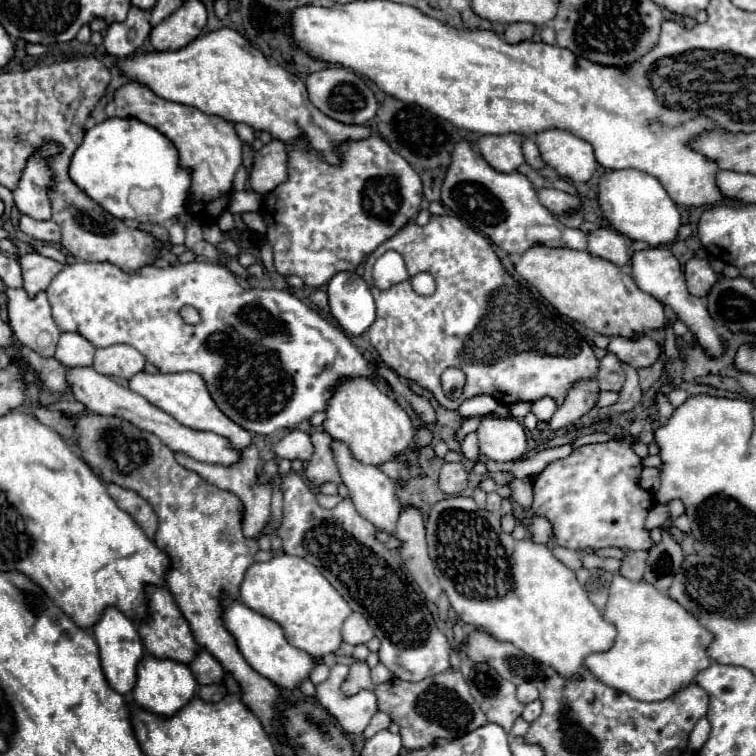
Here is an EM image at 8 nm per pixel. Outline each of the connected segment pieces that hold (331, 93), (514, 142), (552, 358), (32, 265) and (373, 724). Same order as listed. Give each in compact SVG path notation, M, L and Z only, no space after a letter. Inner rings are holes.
M334 66L334 68L324 68L320 72L314 72L306 80L306 88L310 94L310 102L320 112L324 112L326 116L330 116L332 120L338 120L342 124L366 124L376 114L376 98L372 94L372 90L366 86L366 82L362 78L358 78L348 68Z
M522 134L482 136L478 140L478 150L494 170L514 172L524 162L522 142L524 142Z
M432 216L426 226L408 222L398 234L380 244L366 258L364 280L372 290L378 312L376 322L368 330L374 350L380 354L386 366L398 372L398 376L410 378L428 388L444 408L458 410L466 398L478 394L488 394L506 406L516 402L536 402L544 396L550 396L560 406L574 382L596 378L598 358L590 344L566 320L560 320L556 312L540 304L526 286L516 282L502 268L490 240L462 224L462 220L456 216ZM386 250L396 250L402 254L410 276L418 272L430 272L436 280L436 292L432 296L418 296L410 282L400 282L390 290L378 290L372 284L372 266ZM448 366L460 368L466 374L460 400L448 400L440 388L440 376Z
M36 252L24 254L20 256L20 264L22 264L22 280L24 280L24 290L30 298L34 298L38 292L46 290L50 280L64 268L64 264L40 256Z
M376 712L374 714L374 718L370 720L370 724L368 724L368 728L364 730L364 738L372 738L376 732L380 732L380 730L384 730L384 728L388 728L390 726L390 716L388 714L384 714L384 712Z

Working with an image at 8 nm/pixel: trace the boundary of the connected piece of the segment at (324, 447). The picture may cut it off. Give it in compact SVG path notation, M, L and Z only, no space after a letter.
M312 432L310 437L314 444L314 454L306 468L308 482L316 488L324 482L340 484L340 472L332 452L332 438L326 432Z

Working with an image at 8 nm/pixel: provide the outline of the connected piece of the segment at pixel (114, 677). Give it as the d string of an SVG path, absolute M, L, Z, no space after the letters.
M110 606L102 612L98 622L92 626L92 634L100 648L100 662L102 662L102 670L104 670L108 684L118 694L130 692L132 686L136 684L136 662L140 662L140 658L144 656L144 646L140 644L140 634L136 630L136 622L130 620L118 608Z

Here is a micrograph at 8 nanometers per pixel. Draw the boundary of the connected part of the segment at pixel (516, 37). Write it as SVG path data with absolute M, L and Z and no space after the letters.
M514 22L514 24L508 24L506 26L504 40L508 44L518 44L518 42L524 42L524 40L532 40L534 32L536 32L536 24L530 24L530 22Z

